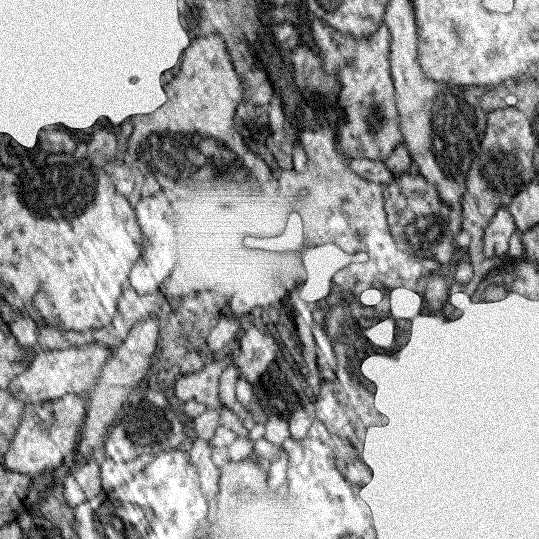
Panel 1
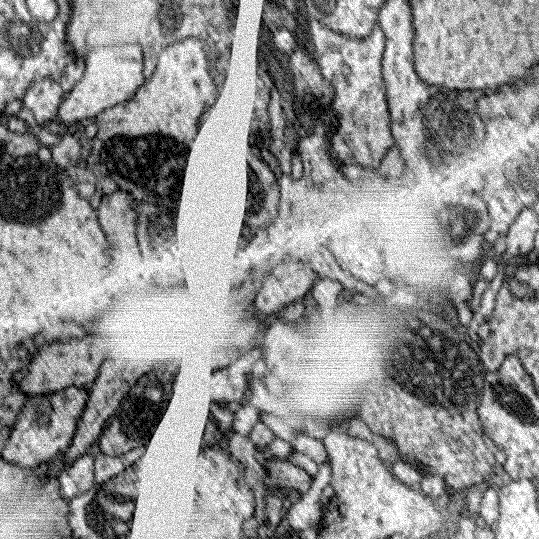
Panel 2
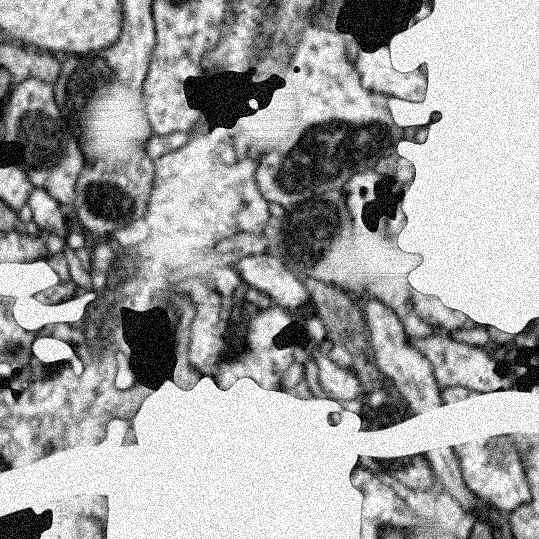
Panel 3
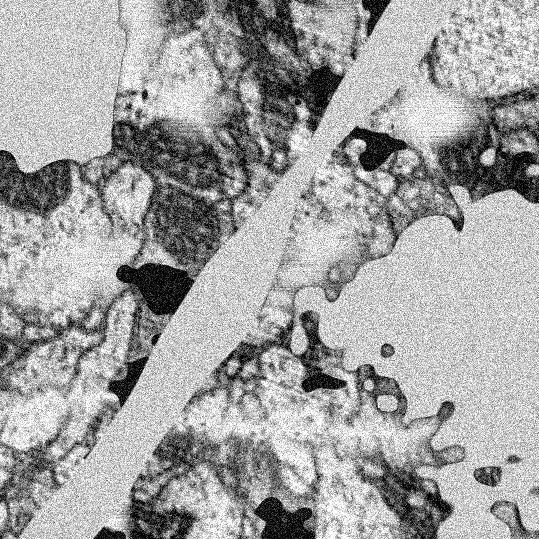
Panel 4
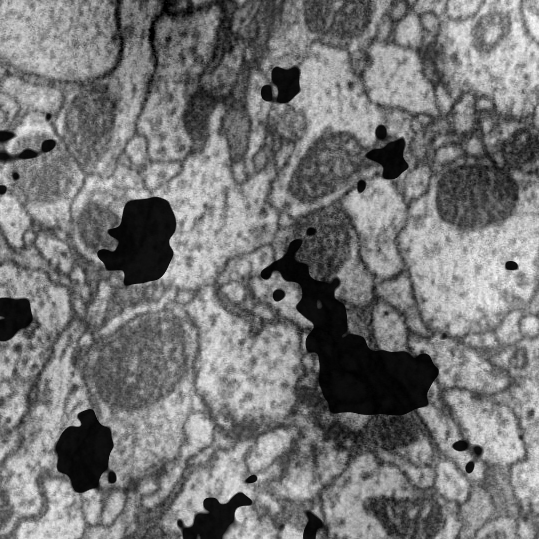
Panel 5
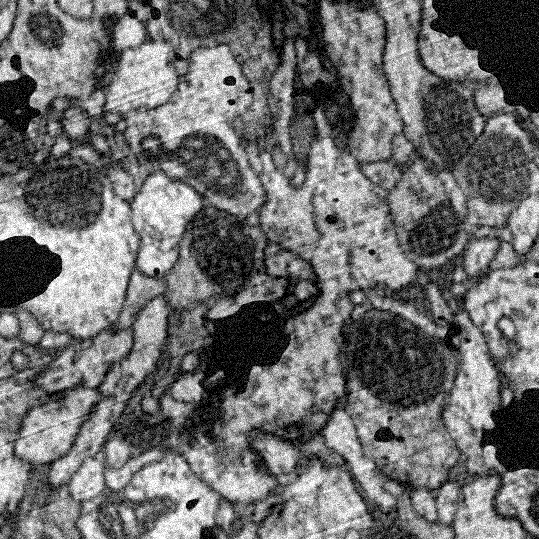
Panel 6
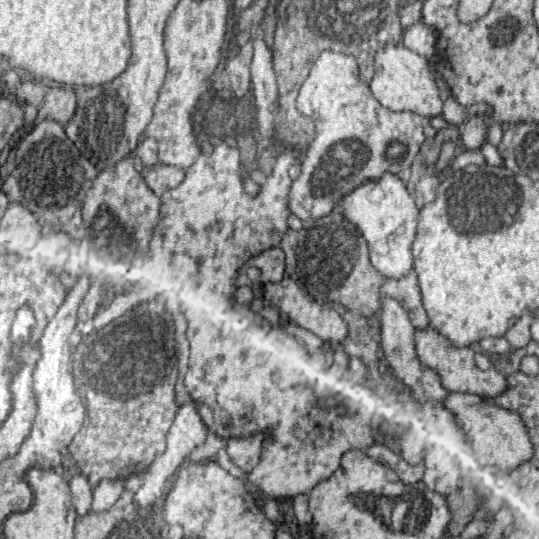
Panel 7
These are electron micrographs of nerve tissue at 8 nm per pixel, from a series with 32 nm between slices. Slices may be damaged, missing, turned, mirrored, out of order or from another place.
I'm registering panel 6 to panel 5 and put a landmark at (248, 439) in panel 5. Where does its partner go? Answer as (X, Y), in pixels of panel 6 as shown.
(290, 439)

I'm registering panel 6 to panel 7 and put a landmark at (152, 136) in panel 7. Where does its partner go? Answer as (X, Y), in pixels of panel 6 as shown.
(396, 131)

